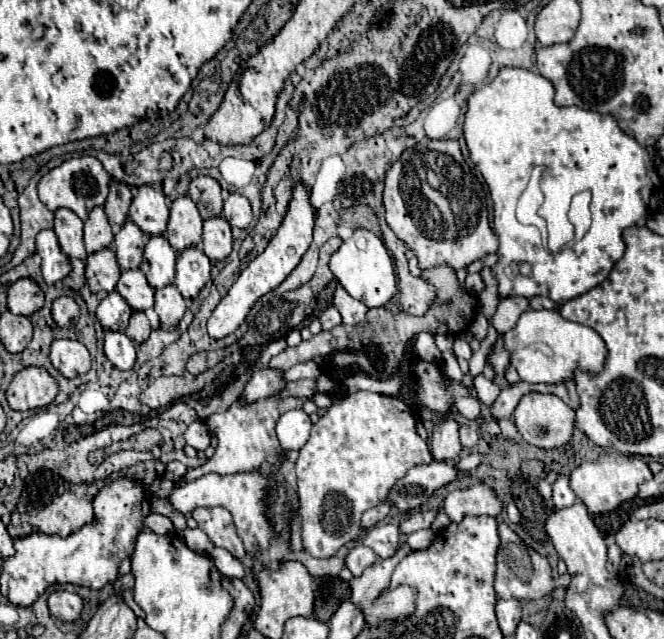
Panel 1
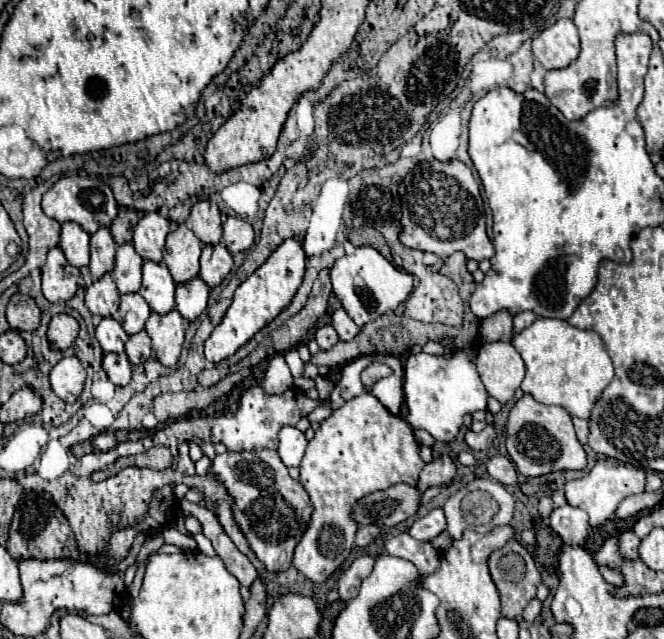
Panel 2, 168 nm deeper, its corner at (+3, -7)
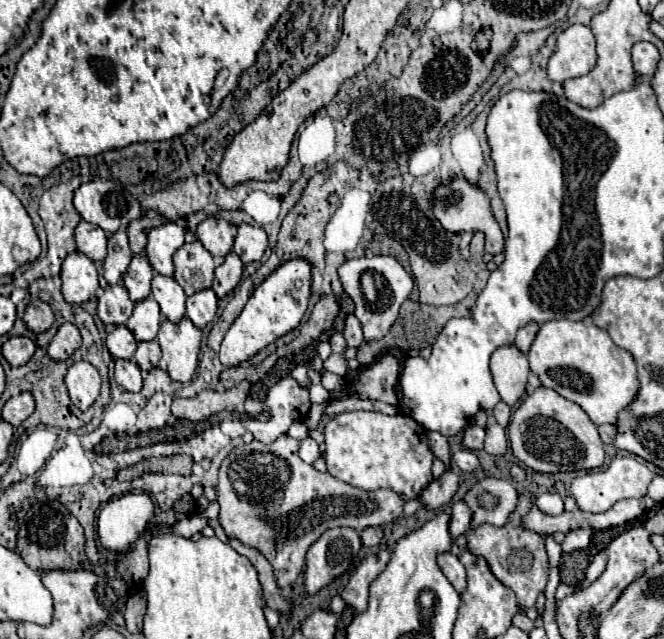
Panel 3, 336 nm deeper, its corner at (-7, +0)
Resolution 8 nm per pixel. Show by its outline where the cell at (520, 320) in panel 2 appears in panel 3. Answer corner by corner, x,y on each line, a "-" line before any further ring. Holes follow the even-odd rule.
528,322
526,326
522,326
522,328
516,332
514,344
520,346
520,350
528,352
528,348
530,348
530,344
532,344
532,338
536,336
536,330
538,330
538,328
540,328
538,322

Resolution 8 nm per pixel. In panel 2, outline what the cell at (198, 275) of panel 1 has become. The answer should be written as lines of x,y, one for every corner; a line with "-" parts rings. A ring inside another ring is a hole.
192,279
190,283
182,283
176,287
176,309
186,321
196,321
208,305
210,287
200,279

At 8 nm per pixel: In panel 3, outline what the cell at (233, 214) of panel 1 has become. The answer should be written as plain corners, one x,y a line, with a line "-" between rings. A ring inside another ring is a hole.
252,224
238,226
238,234
236,234
232,250
240,256
244,264
260,260
266,248
268,248
268,238
260,226
252,226

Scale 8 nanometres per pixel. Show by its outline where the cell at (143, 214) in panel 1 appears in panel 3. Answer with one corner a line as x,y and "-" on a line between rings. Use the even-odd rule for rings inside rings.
164,222
148,232
146,258
158,274
172,276
172,254
184,244
184,228
176,222

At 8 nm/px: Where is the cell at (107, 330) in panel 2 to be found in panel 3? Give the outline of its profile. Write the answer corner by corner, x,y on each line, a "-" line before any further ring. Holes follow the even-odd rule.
118,324
110,328
106,336
106,346
112,358
132,358
136,352
136,338
124,324

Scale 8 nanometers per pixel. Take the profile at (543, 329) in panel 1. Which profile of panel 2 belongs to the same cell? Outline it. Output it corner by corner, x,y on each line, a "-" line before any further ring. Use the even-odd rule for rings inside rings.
536,319
530,327
512,339
526,365
522,391
530,393
536,401
548,405
562,405
570,415
588,419
598,397
614,379
612,359
598,333
572,327
562,319

